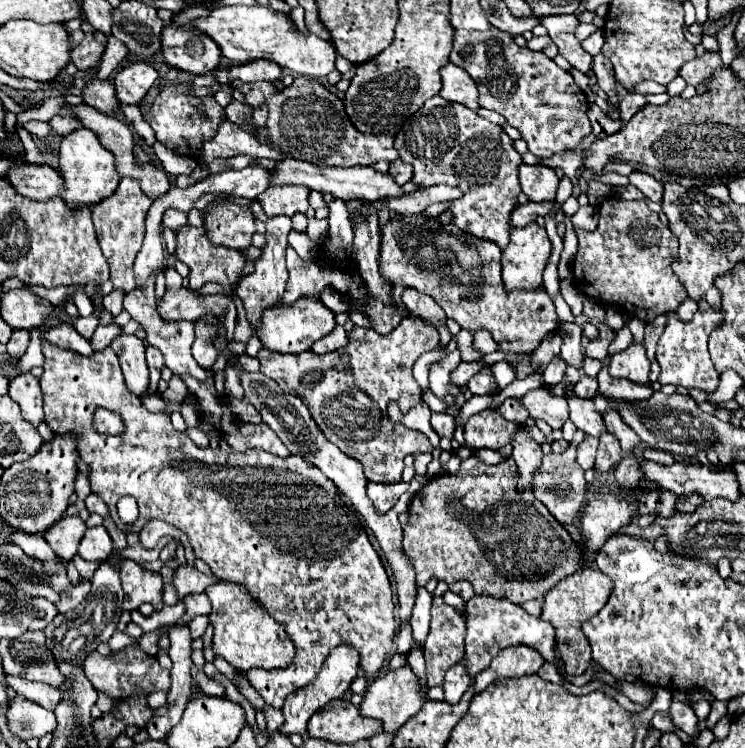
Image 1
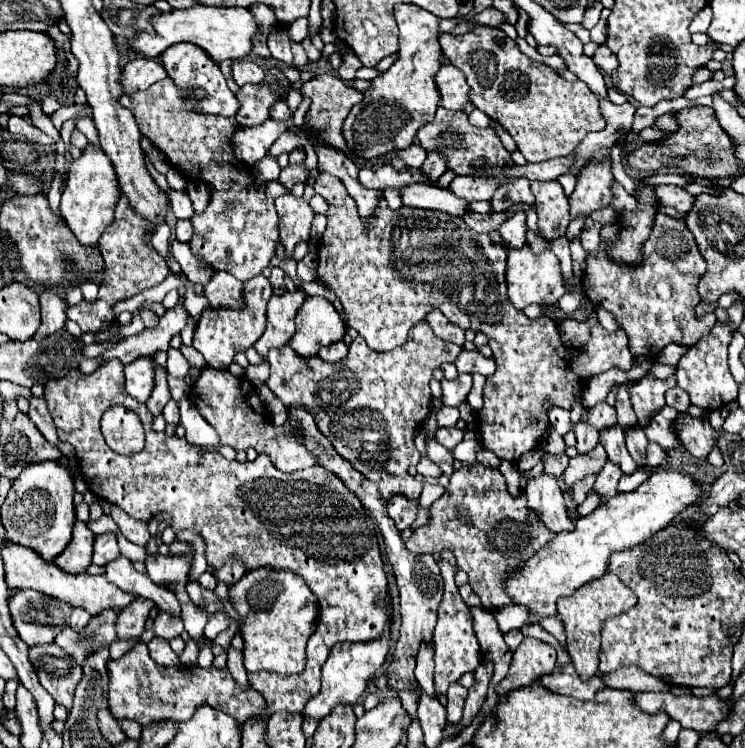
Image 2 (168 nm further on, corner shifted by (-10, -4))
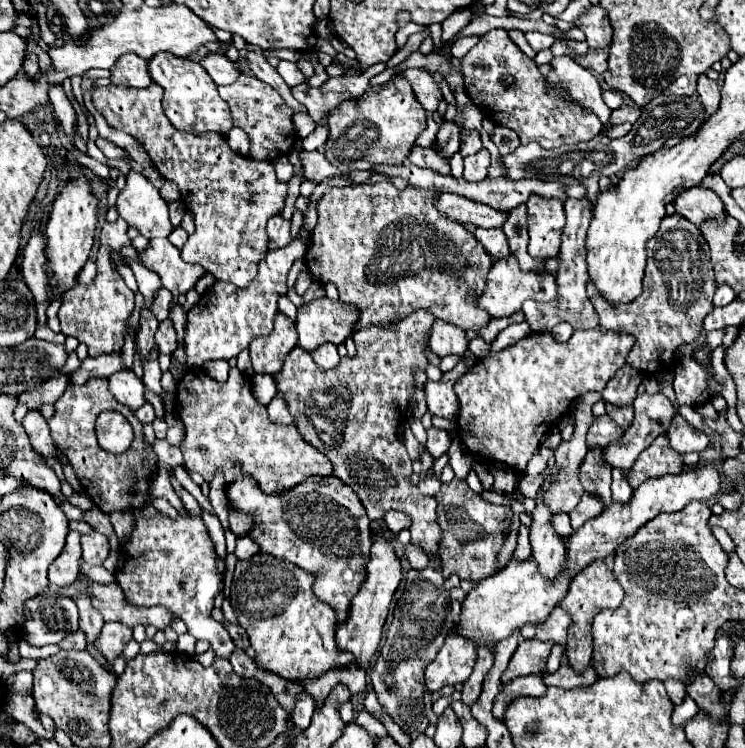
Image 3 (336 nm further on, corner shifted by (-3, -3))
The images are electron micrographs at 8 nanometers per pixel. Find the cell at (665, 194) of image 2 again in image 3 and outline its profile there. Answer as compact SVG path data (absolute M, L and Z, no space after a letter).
M691 187L691 189L683 189L675 201L675 211L679 215L683 215L685 219L689 219L691 223L699 225L703 223L703 219L723 219L725 215L725 207L719 199L719 195L711 189L703 189L703 187Z

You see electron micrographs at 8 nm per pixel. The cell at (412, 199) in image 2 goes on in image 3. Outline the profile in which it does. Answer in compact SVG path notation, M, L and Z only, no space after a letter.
M441 193L435 197L435 207L449 219L459 223L473 223L477 227L503 227L507 213L495 211L483 203L475 203L471 199L463 199L461 195Z

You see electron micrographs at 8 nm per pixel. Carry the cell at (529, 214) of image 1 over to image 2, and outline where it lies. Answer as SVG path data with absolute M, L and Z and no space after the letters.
M516 212L498 228L498 234L502 238L502 244L506 244L508 248L522 248L522 244L526 242L526 214Z

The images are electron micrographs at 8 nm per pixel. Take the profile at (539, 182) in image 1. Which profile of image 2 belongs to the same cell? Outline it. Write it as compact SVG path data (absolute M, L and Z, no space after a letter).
M532 182L532 194L536 196L534 208L538 212L538 232L546 242L552 242L566 234L570 224L568 198L562 186L552 182Z

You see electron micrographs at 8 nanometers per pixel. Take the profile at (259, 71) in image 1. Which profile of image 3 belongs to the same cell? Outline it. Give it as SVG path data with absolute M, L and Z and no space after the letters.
M207 55L201 65L205 67L205 71L211 75L211 79L217 85L231 85L237 81L237 77L241 75L241 71L235 67L235 63L231 59L227 59L225 55Z

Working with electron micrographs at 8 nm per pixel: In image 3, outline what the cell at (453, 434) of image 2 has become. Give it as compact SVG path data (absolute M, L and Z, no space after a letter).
M431 427L427 429L427 451L431 453L431 457L441 457L451 445L451 437L445 429L437 429L437 427Z

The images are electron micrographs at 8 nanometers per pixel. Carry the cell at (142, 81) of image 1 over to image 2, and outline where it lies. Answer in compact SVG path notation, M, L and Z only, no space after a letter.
M138 58L128 62L120 74L120 86L126 94L134 94L138 90L150 88L154 82L166 78L166 72L160 62L150 58Z

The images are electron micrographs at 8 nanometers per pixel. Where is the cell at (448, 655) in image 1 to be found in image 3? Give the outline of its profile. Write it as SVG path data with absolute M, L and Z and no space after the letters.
M455 627L447 633L445 643L437 651L437 657L425 669L425 685L429 691L437 691L443 685L463 683L475 665L477 647L471 639L463 637Z

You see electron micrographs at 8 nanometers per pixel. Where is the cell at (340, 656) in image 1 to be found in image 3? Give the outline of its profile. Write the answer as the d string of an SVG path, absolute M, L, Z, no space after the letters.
M381 535L375 537L373 547L371 547L371 557L367 563L367 581L363 583L363 587L359 589L359 593L355 595L353 603L351 603L351 619L347 619L347 623L343 623L343 627L337 627L335 633L335 641L337 647L341 651L349 651L355 661L351 665L367 669L371 663L371 657L375 655L379 641L381 641L381 633L383 633L383 625L389 613L389 605L393 599L393 593L397 589L401 581L401 563L393 551L393 547L389 545L389 541Z

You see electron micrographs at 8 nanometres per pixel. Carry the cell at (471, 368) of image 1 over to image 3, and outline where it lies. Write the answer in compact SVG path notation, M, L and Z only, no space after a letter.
M453 369L449 373L443 373L443 377L439 381L427 381L425 383L427 407L433 415L439 415L439 417L445 417L445 419L451 419L451 421L457 419L459 401L457 401L457 395L453 391L453 385L461 375L463 373Z

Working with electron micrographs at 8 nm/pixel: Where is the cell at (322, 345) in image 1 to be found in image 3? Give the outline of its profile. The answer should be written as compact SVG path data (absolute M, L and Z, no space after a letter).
M323 343L323 347L317 347L313 353L311 353L313 361L323 367L323 369L333 369L337 363L339 363L339 353L337 353L337 347L331 345L331 343Z

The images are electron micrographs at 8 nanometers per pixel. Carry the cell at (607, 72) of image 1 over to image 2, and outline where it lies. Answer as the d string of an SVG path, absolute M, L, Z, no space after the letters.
M600 44L592 56L592 60L596 62L598 68L602 68L606 74L612 74L614 68L618 68L618 58L614 56L614 52L610 52L610 48L604 44Z

